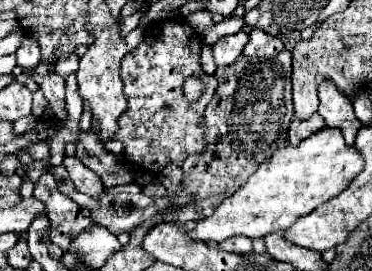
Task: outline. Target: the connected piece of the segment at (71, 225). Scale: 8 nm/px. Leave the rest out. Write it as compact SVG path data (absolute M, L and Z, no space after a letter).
M45 169L41 173L39 181L35 183L33 195L47 207L47 217L51 219L51 241L65 251L73 235L89 227L89 209L65 199L65 195L57 191L57 183L53 179L51 169Z

